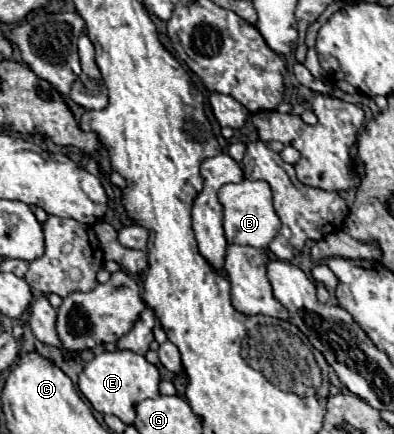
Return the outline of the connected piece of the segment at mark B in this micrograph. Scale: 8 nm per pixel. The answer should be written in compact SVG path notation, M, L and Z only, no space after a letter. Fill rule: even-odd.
M243 180L239 184L225 184L219 190L219 200L223 204L223 228L227 244L241 244L253 248L267 248L269 242L277 236L281 220L273 208L271 188L263 180Z

